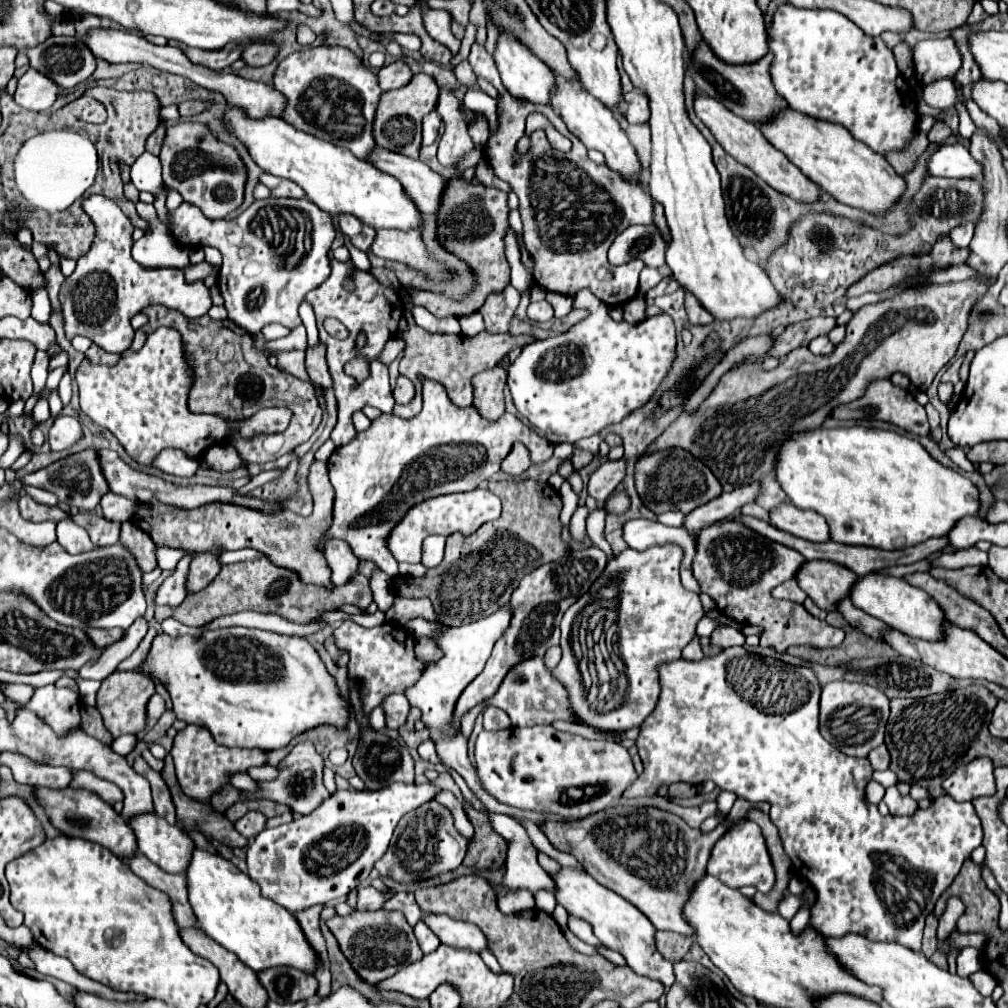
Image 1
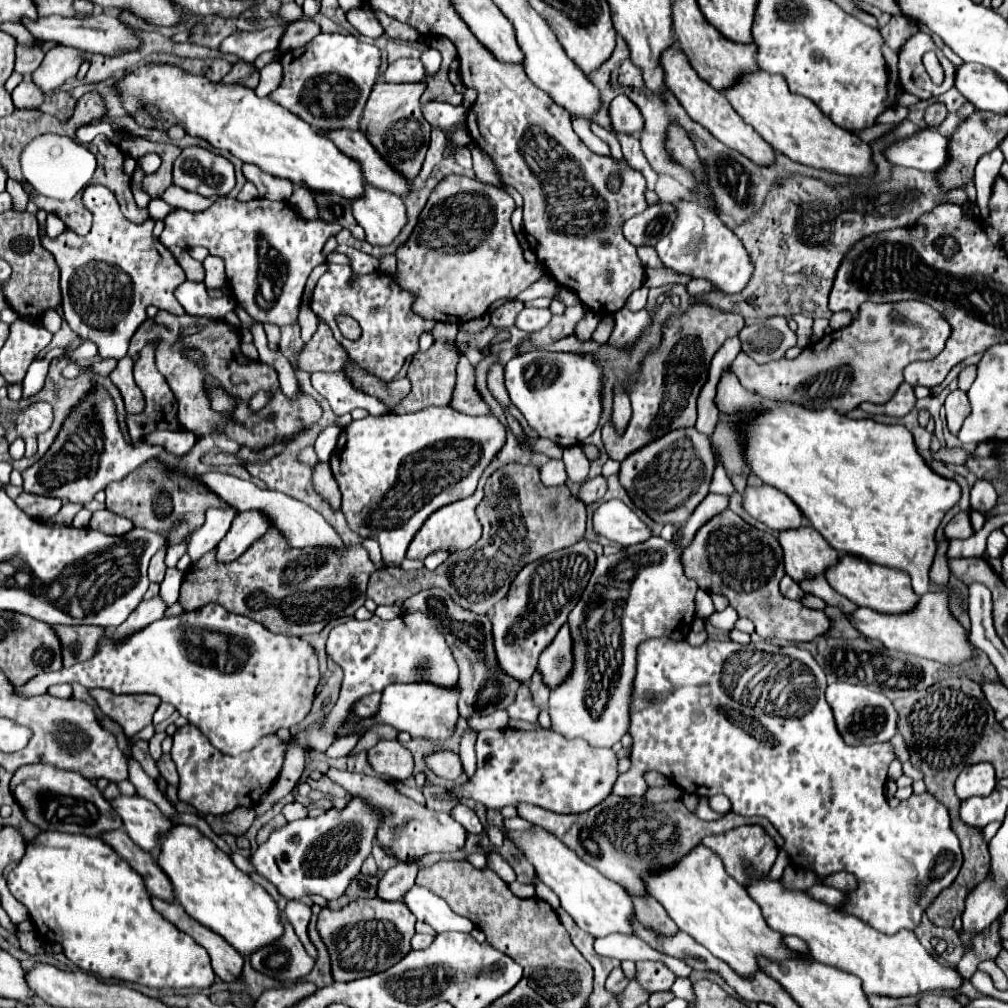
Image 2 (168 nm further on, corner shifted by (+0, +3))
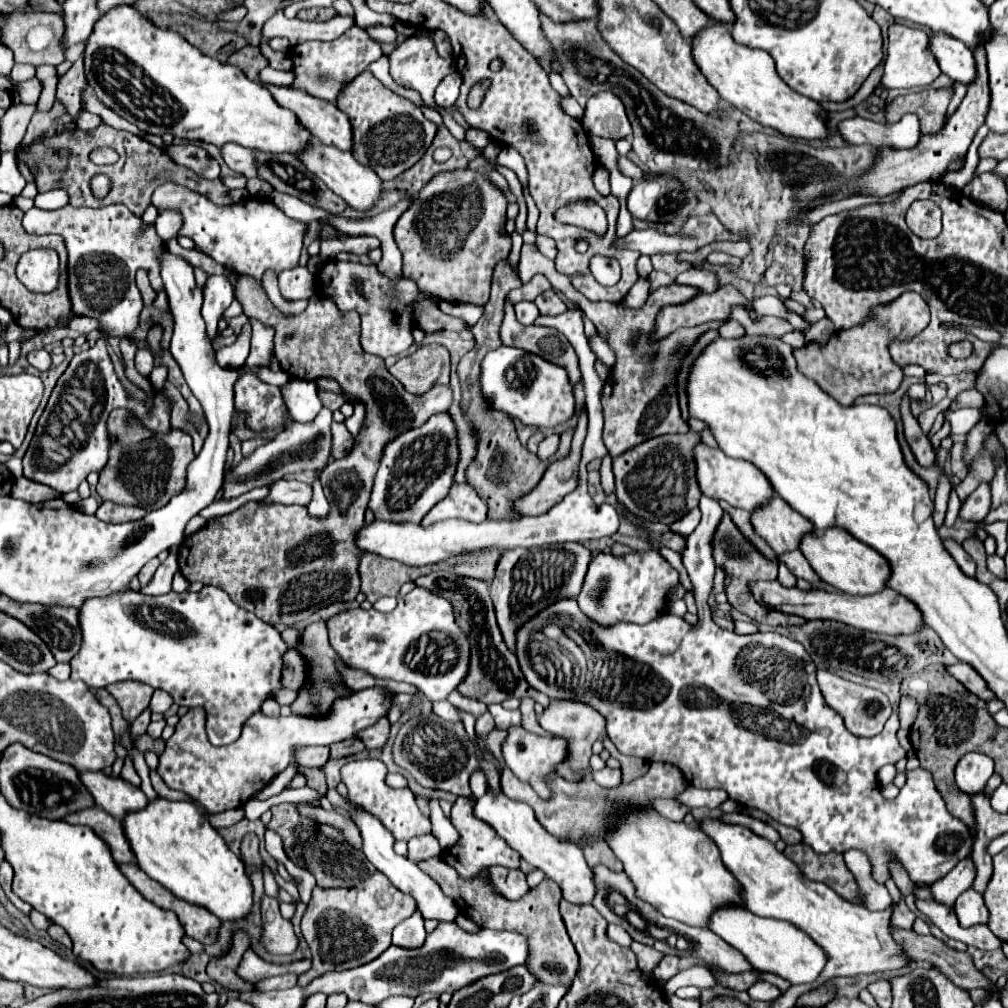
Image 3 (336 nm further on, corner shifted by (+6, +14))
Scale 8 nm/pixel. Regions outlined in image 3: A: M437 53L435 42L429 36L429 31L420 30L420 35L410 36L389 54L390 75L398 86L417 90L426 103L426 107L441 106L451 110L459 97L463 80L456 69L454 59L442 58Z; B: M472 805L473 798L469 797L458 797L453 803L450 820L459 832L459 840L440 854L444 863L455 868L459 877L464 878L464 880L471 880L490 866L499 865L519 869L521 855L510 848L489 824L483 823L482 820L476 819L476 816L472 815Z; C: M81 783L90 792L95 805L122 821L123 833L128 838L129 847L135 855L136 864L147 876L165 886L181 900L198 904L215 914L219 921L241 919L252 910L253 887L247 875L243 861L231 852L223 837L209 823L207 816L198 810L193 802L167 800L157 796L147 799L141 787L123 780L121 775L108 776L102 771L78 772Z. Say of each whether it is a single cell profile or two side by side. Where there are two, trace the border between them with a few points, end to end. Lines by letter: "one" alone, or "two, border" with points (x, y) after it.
A: two, border (456, 70), (449, 73), (434, 90), (431, 98), (435, 106)
B: one
C: two, border (150, 800), (143, 807), (129, 811), (122, 818), (122, 821)

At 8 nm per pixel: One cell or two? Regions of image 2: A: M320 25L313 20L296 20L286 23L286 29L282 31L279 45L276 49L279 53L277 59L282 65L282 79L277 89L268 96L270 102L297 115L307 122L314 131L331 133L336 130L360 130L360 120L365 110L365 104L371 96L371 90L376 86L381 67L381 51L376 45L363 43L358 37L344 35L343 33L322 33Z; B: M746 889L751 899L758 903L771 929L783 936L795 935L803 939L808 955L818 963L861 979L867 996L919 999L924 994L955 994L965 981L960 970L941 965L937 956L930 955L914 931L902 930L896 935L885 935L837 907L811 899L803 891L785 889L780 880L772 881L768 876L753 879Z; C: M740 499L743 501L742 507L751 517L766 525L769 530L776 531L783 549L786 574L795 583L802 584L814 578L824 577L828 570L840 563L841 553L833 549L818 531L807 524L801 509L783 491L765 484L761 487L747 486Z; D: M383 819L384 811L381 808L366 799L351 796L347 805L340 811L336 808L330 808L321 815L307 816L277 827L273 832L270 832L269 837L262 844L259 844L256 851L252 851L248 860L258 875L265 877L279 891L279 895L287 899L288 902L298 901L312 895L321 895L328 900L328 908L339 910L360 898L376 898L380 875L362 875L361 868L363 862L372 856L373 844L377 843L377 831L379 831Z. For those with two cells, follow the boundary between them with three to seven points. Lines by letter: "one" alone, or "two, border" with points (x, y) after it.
A: two, border (320, 32), (301, 47), (287, 50), (279, 55)
B: one
C: two, border (806, 525), (795, 529), (781, 530), (777, 533)
D: two, border (360, 874), (338, 898), (328, 901)

